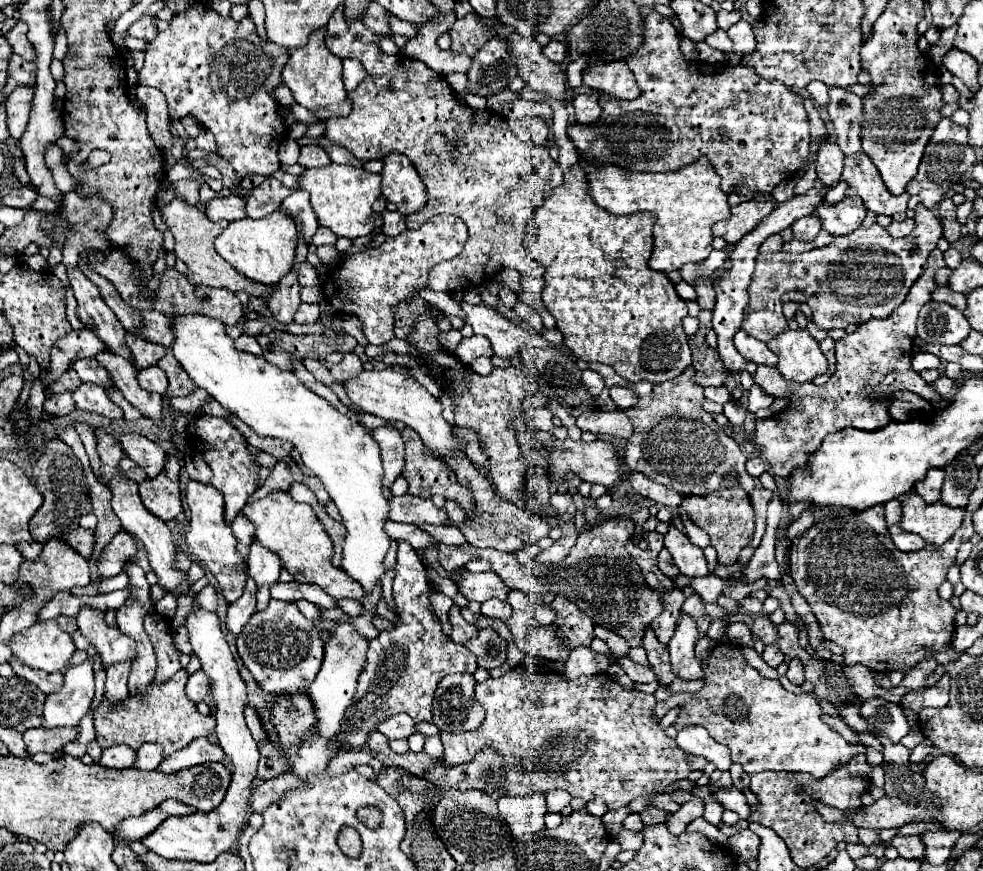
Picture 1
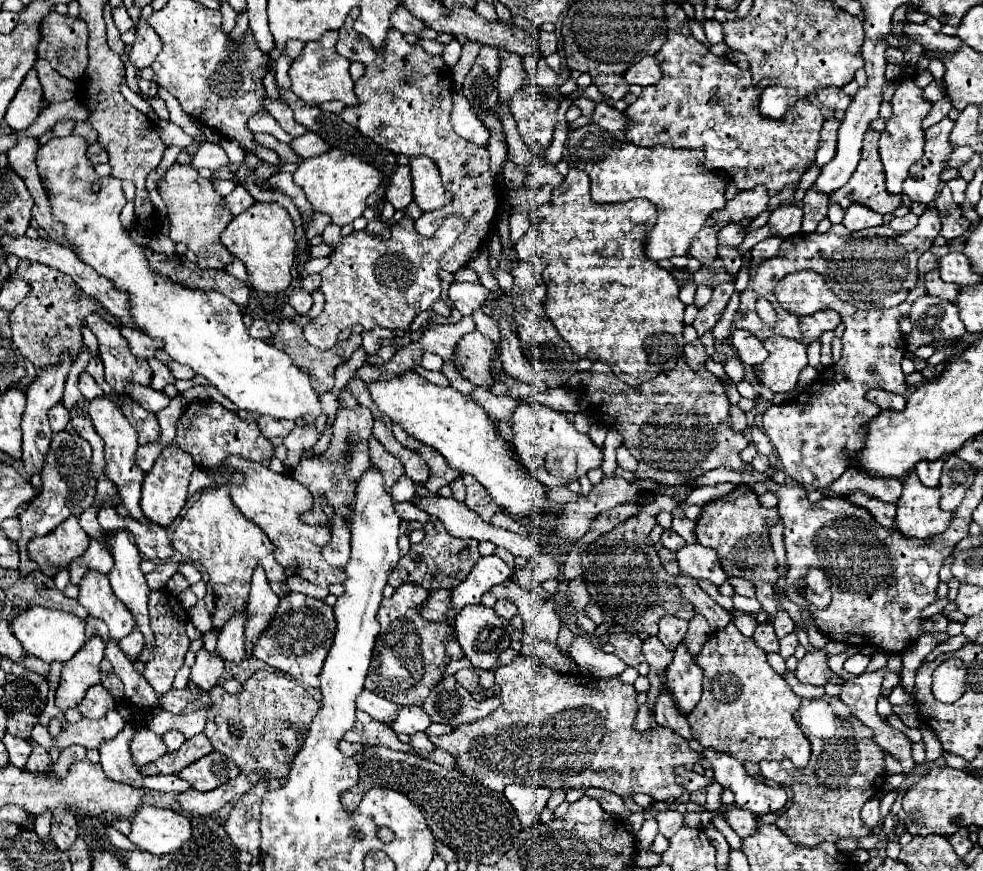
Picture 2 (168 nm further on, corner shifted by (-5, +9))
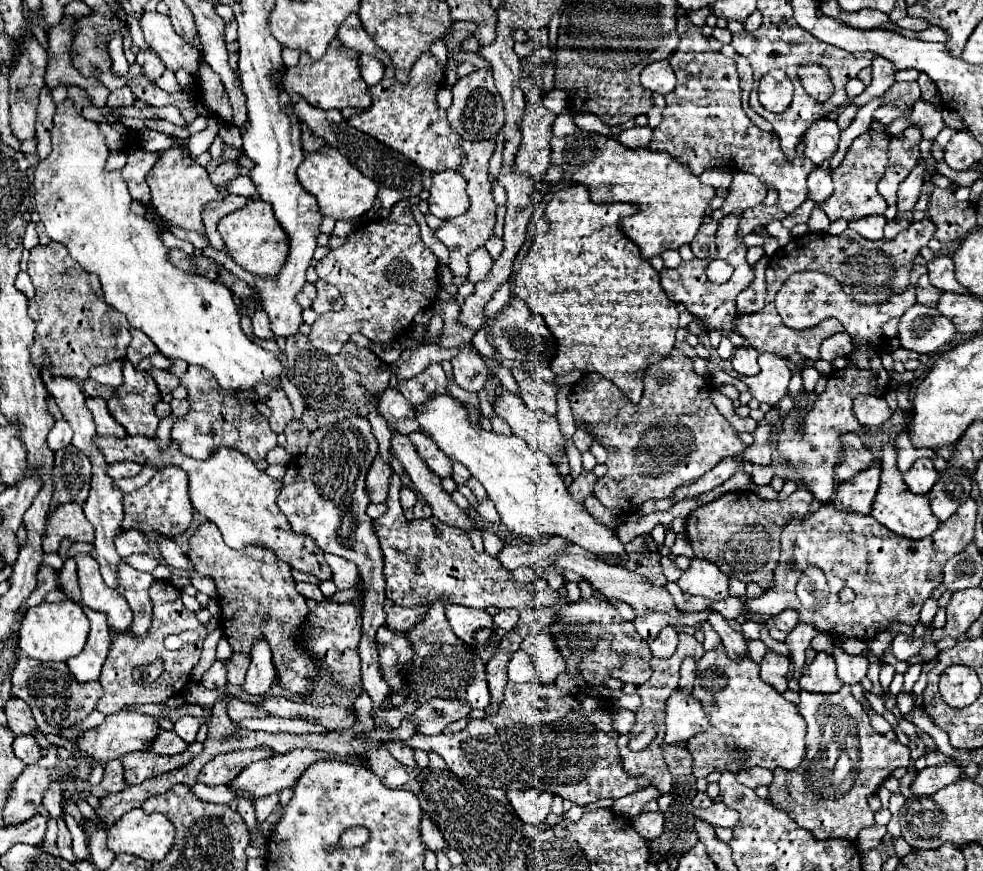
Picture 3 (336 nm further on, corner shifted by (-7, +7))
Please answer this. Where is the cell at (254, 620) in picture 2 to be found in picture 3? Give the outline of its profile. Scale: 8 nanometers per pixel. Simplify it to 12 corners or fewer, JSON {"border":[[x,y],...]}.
{"border":[[258,639],[250,651],[244,691],[262,697],[276,667],[268,641]]}

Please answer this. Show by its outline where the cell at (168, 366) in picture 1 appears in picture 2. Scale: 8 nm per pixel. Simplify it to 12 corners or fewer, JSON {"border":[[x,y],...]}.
{"border":[[168,361],[168,369],[176,379],[194,379],[190,367]]}

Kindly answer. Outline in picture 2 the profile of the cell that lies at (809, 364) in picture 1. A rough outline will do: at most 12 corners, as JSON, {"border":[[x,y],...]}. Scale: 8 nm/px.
{"border":[[770,337],[754,379],[772,393],[796,387],[808,365],[806,345]]}

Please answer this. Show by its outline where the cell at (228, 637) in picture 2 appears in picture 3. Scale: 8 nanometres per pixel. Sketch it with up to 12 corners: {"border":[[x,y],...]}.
{"border":[[232,653],[226,659],[228,683],[242,685],[248,653]]}

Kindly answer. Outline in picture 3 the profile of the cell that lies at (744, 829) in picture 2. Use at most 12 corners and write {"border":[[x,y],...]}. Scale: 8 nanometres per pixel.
{"border":[[724,803],[694,815],[714,827],[736,827],[738,813]]}

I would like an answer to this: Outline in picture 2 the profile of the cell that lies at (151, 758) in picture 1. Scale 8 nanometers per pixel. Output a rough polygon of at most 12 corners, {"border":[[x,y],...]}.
{"border":[[178,729],[164,735],[168,751],[180,749],[186,741]]}

